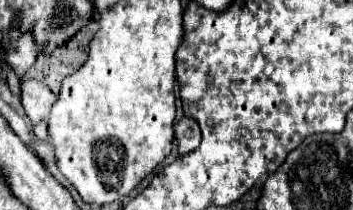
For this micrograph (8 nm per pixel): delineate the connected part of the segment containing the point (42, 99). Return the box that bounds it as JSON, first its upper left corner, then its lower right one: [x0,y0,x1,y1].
[20,79,56,125]

